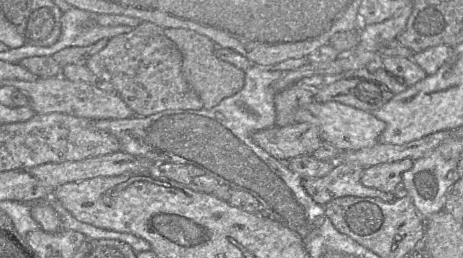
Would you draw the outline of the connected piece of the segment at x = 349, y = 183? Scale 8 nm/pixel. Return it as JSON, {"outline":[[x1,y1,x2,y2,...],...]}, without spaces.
{"outline":[[335,162,326,176,303,178,302,183,311,198,322,206,335,198,344,196,375,197,385,202,391,202,397,198,393,193,364,186,361,183,363,169,353,163]]}

